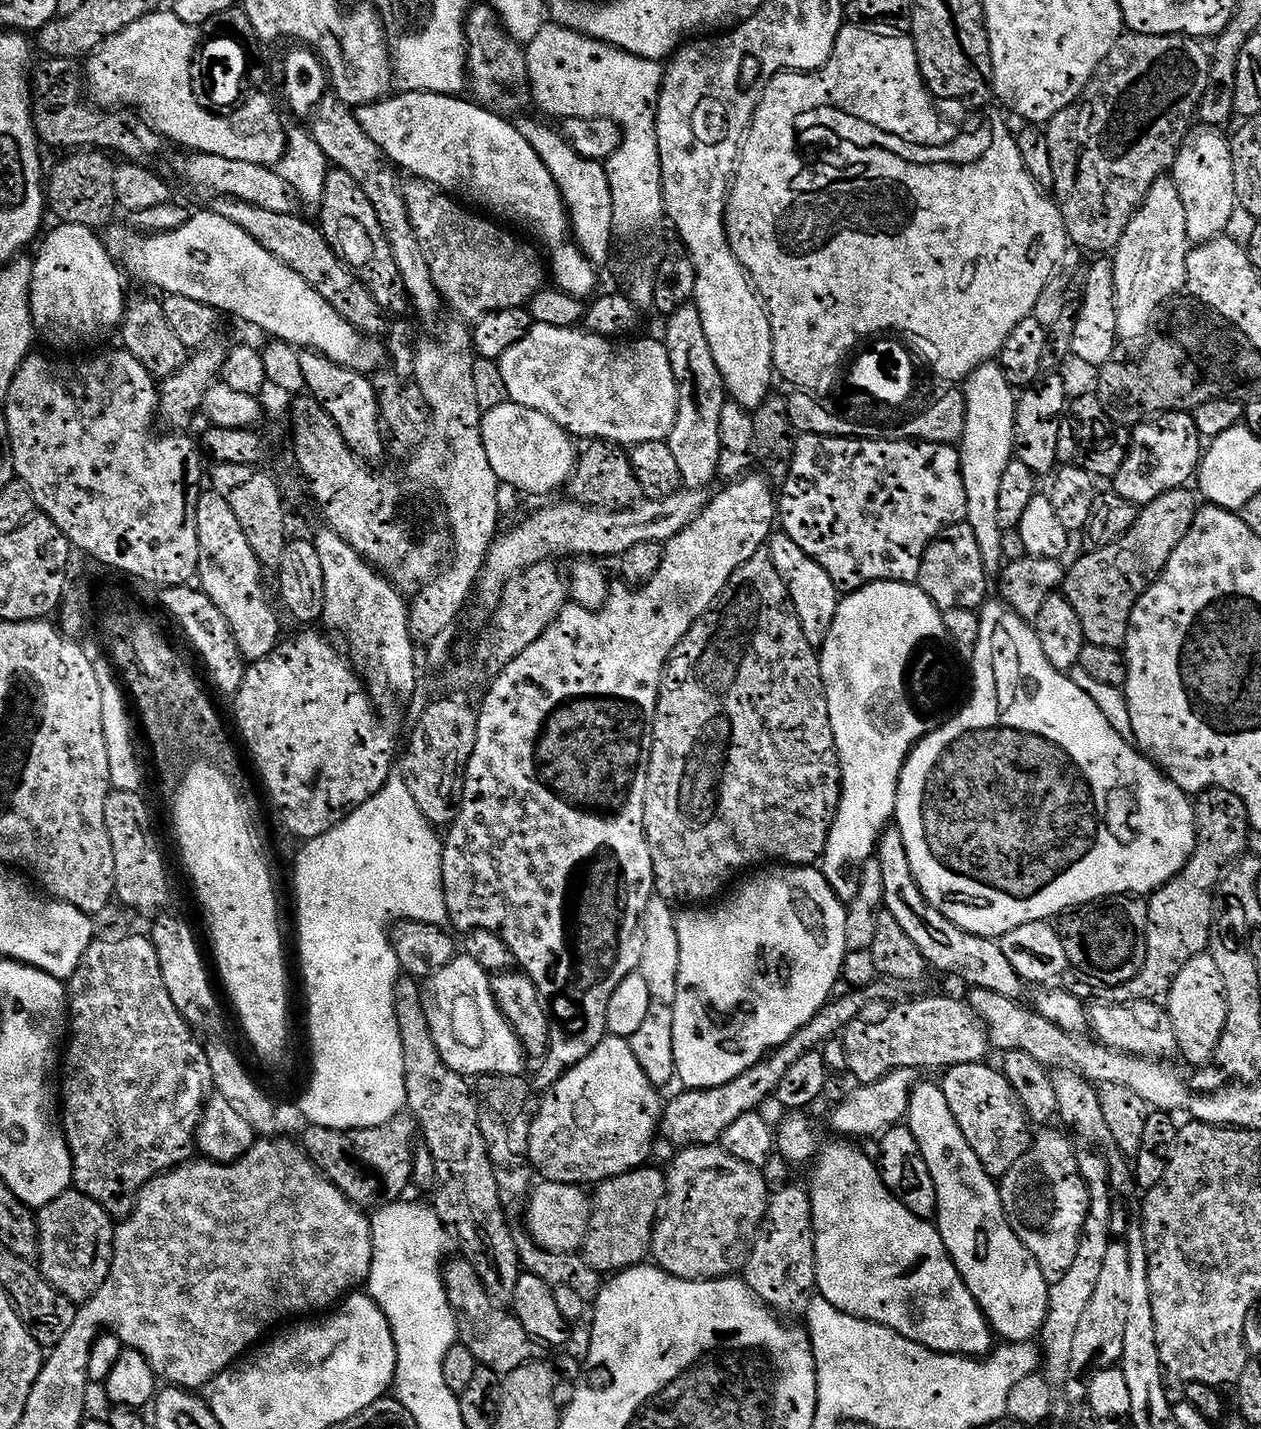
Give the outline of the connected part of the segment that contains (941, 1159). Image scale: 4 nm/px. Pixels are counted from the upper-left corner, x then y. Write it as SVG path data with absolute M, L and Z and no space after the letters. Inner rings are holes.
M921 1082L913 1088L906 1127L914 1134L914 1142L928 1167L928 1178L938 1205L941 1238L949 1252L956 1252L954 1262L958 1262L968 1276L968 1284L976 1288L976 1296L988 1304L988 1312L992 1312L990 1320L996 1320L992 1332L1000 1328L996 1336L1008 1332L1008 1337L1016 1336L1013 1344L1023 1344L1020 1336L1028 1338L1028 1332L1032 1332L1036 1324L1043 1328L1045 1323L1040 1316L1045 1319L1050 1316L1050 1283L1014 1230L1008 1232L1010 1225L1004 1228L1008 1219L1000 1220L1004 1208L997 1181L988 1176L986 1169L980 1172L982 1168L976 1168L979 1156L963 1136L939 1083ZM1024 1320L1028 1320L1028 1324L1024 1324Z

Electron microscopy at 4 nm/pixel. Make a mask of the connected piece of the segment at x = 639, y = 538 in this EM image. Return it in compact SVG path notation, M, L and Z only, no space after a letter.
M682 490L679 491L674 500L661 501L660 509L650 506L647 510L642 511L642 508L634 508L623 511L611 510L602 505L590 505L573 501L563 501L564 504L556 504L548 506L536 511L526 520L522 521L516 528L510 532L501 533L492 543L489 554L486 558L486 564L482 570L481 578L492 578L496 580L502 572L507 580L521 574L520 564L524 564L524 569L527 570L531 566L538 563L551 561L559 558L558 556L566 556L565 558L579 557L595 557L603 558L602 556L619 557L626 553L631 547L644 542L659 542L667 543L672 537L676 537L690 522L697 519L703 512L703 507L706 503L701 491Z

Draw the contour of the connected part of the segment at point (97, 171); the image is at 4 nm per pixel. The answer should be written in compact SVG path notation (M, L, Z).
M76 150L68 156L56 169L52 172L52 177L46 180L46 208L49 213L52 212L57 216L60 224L77 224L78 226L86 226L93 230L100 230L108 224L109 207L116 199L116 191L114 190L114 174L117 165L112 164L113 157L105 154L100 150Z

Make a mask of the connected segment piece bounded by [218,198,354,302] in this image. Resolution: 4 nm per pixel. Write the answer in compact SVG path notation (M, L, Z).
M224 198L221 201L221 204L218 205L220 215L225 216L230 223L236 224L242 230L248 231L266 250L276 255L279 260L290 265L298 274L302 274L302 278L306 278L306 282L310 282L310 286L314 290L318 290L323 298L333 302L340 302L343 296L351 294L352 280L354 284L353 273L348 265L337 256L336 251L331 248L328 240L324 237L323 231L315 223L313 223L314 225L307 224L304 220L296 220L295 215L283 216L277 212L255 208L252 204L245 204L244 201L235 198Z

